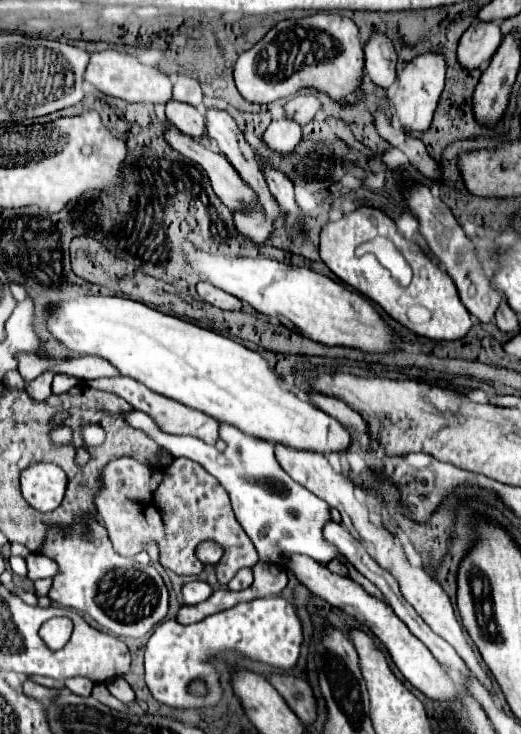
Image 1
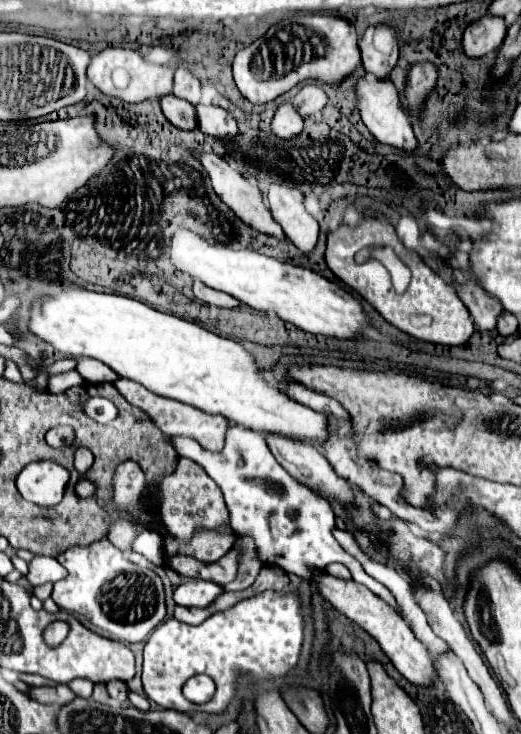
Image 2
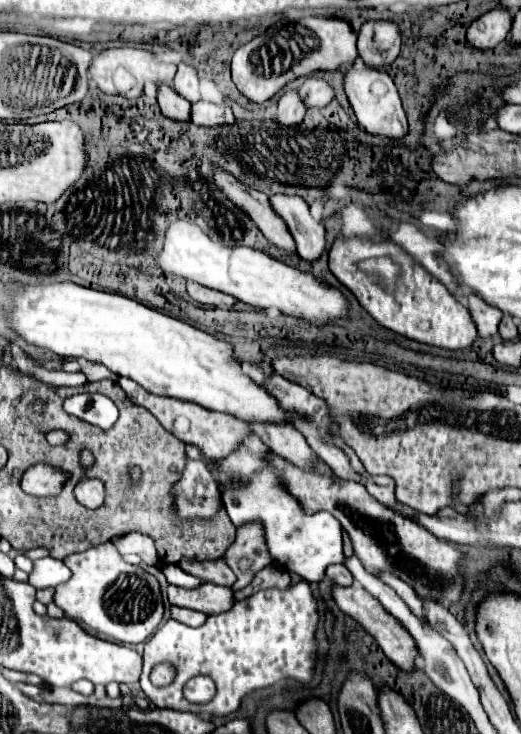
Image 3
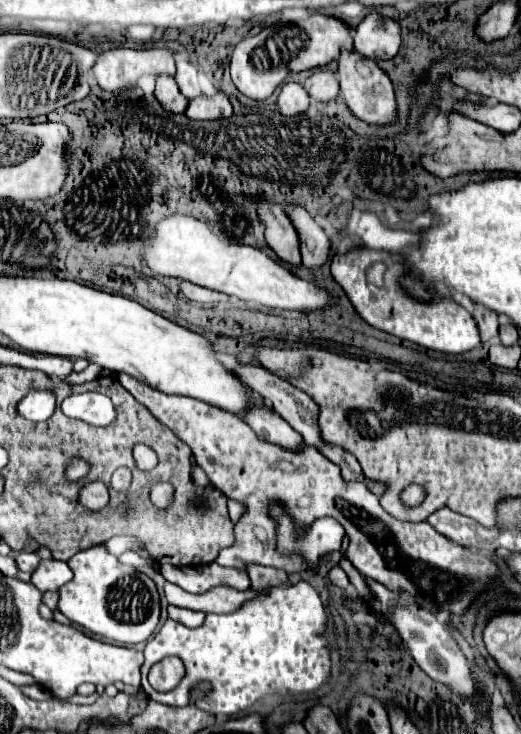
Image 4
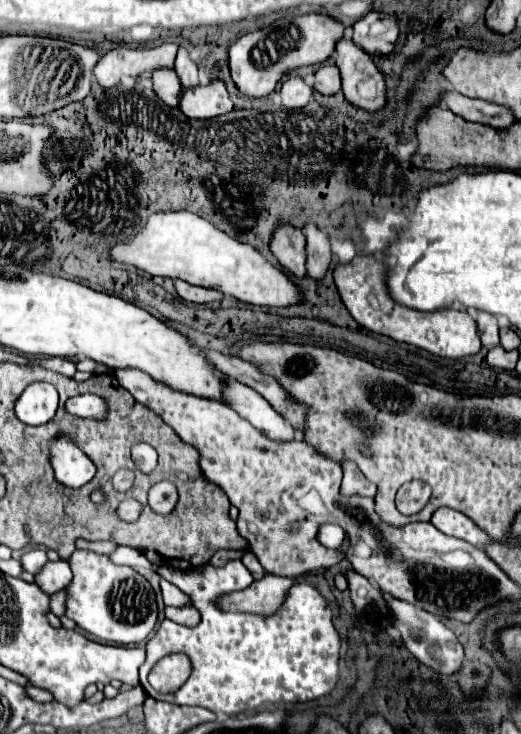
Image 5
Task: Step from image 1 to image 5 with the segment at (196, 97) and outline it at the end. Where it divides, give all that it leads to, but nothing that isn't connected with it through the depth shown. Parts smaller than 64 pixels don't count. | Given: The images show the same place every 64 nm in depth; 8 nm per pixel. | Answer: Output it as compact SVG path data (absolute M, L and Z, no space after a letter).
M180 46L178 50L178 56L176 56L176 64L174 64L176 72L178 72L178 78L182 82L182 86L196 86L198 84L198 66L196 62L190 58L188 50L184 46Z

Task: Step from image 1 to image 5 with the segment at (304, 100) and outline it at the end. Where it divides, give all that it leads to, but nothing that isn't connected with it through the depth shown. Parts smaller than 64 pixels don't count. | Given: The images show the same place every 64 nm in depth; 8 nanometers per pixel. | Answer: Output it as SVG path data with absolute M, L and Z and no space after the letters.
M322 66L314 74L314 90L320 94L336 94L340 90L340 70L336 66Z

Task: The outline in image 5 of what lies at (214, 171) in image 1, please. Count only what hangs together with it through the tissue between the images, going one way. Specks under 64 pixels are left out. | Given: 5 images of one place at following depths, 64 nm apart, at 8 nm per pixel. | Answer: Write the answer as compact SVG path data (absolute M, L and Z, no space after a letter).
M282 226L272 240L272 254L282 268L292 272L296 278L306 276L306 236L292 228Z

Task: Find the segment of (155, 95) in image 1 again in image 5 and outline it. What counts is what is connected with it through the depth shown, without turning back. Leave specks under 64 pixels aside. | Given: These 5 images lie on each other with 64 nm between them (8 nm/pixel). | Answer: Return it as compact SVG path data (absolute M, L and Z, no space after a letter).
M166 42L156 48L114 48L100 58L94 68L94 76L100 86L112 88L120 82L122 76L138 76L148 70L156 70L162 66L174 66L178 44Z

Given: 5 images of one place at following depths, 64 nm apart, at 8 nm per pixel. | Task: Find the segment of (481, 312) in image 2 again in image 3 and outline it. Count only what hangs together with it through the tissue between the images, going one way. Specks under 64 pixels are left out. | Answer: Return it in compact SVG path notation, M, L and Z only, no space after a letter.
M470 294L470 314L476 322L478 334L480 338L490 338L498 332L498 324L502 320L502 312L494 306L488 306L482 298L478 298L476 294Z

